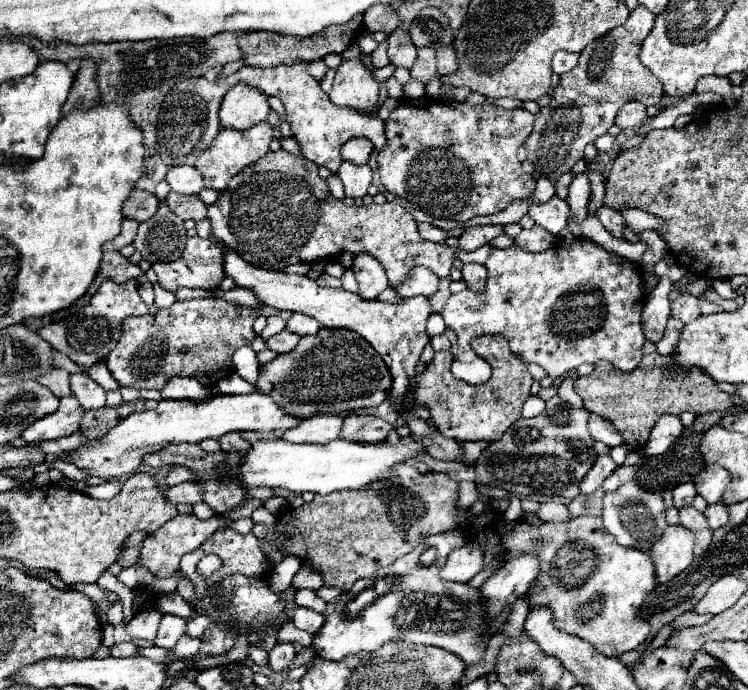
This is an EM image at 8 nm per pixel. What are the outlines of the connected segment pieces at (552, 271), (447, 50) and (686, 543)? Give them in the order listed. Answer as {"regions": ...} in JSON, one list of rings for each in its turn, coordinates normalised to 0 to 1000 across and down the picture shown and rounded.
{"regions":[[[[773,343],[765,355],[743,352],[722,367],[703,367],[695,358],[660,361],[650,375],[650,390],[652,404],[647,422],[618,422],[602,428],[591,448],[596,471],[612,486],[615,506],[604,526],[610,549],[631,558],[642,558],[655,549],[658,533],[628,503],[628,494],[639,486],[674,486],[690,512],[709,526],[719,526],[741,549],[770,538],[778,526],[797,526],[802,520],[816,523],[829,538],[845,538],[856,526],[861,500],[856,454],[864,419],[856,390],[842,378],[805,361],[794,349]]],[[[591,68],[583,74],[583,86],[586,86],[586,106],[588,109],[602,109],[610,103],[610,83],[607,83],[607,71],[604,68]]],[[[893,761],[888,767],[885,778],[872,790],[880,845],[896,842],[901,833],[914,828],[925,816],[928,778],[930,772],[912,761]]]]}

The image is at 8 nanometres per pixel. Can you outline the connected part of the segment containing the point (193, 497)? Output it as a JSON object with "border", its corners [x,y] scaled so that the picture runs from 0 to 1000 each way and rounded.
{"border":[[[249,697],[249,700],[241,700],[241,703],[233,703],[225,709],[222,714],[222,723],[233,732],[238,729],[267,729],[270,726],[270,703],[262,700],[262,697]]]}

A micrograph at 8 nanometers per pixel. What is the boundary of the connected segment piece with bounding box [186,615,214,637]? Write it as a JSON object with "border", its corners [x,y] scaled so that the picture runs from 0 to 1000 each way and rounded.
{"border":[[[267,891],[267,894],[259,894],[251,906],[249,906],[249,917],[254,920],[254,923],[267,923],[270,920],[270,914],[275,912],[275,909],[281,909],[286,900],[281,900],[281,897],[275,897],[273,891]]]}

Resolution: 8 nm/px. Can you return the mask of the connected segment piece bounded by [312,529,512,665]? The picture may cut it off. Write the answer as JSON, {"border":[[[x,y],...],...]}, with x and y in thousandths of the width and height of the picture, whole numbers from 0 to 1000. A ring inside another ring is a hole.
{"border":[[[620,767],[575,775],[553,799],[540,804],[540,810],[529,810],[521,822],[479,842],[463,862],[457,862],[460,868],[452,868],[449,886],[422,920],[417,932],[420,946],[433,955],[452,958],[471,946],[500,943],[519,929],[545,929],[591,938],[628,964],[644,961],[655,926],[671,914],[671,906],[684,891],[684,877],[676,877],[668,891],[658,897],[652,891],[652,874],[644,865],[644,854],[628,851],[626,845],[602,845],[588,839],[588,825],[594,822],[602,799],[623,787],[626,775]],[[489,854],[497,854],[503,868],[468,894],[465,874]]]}

